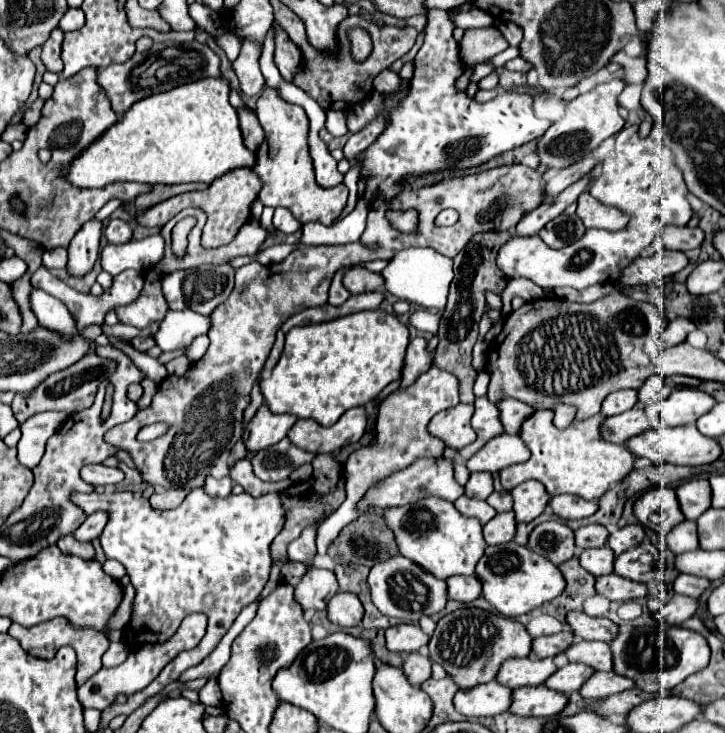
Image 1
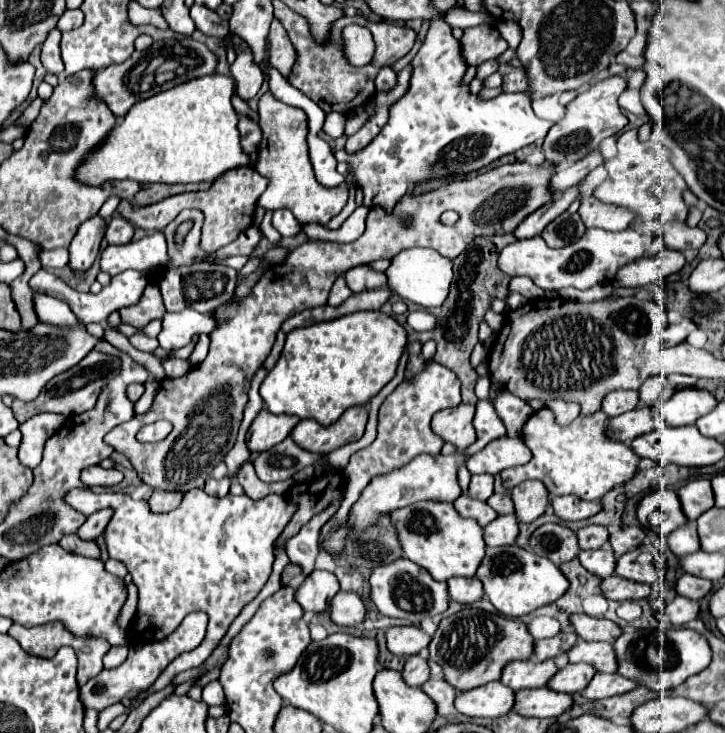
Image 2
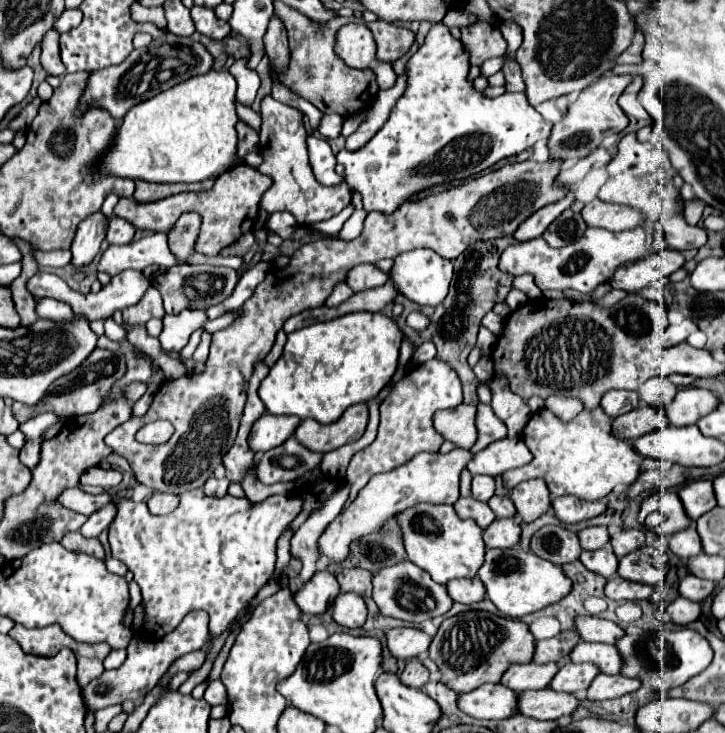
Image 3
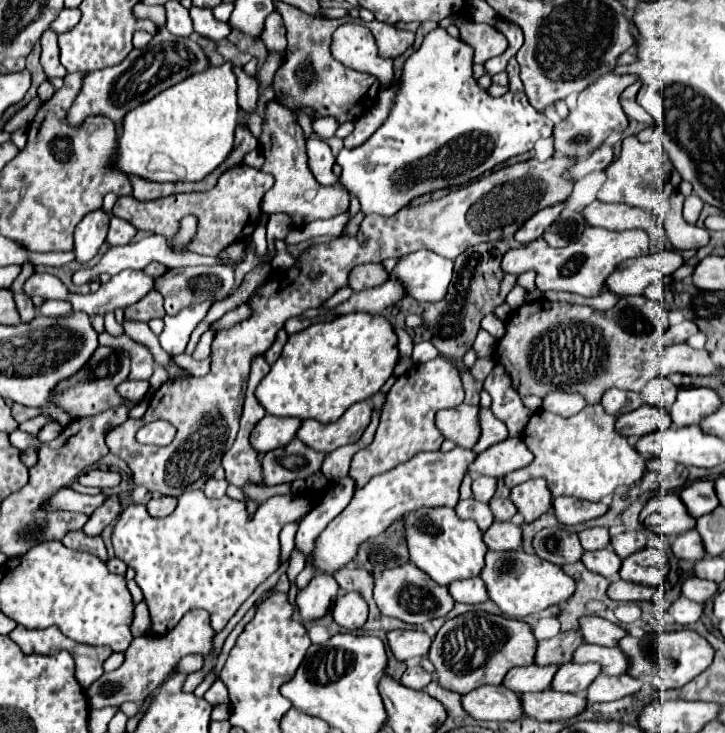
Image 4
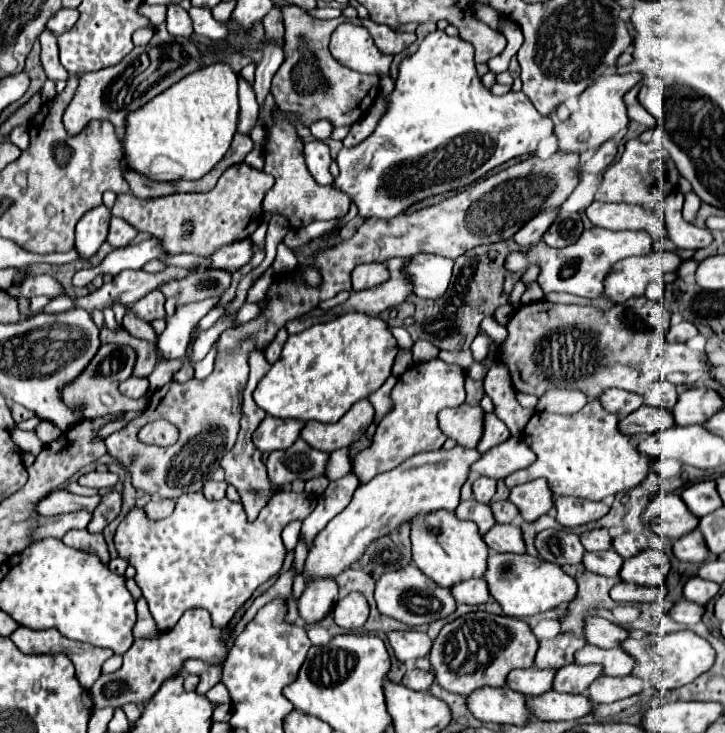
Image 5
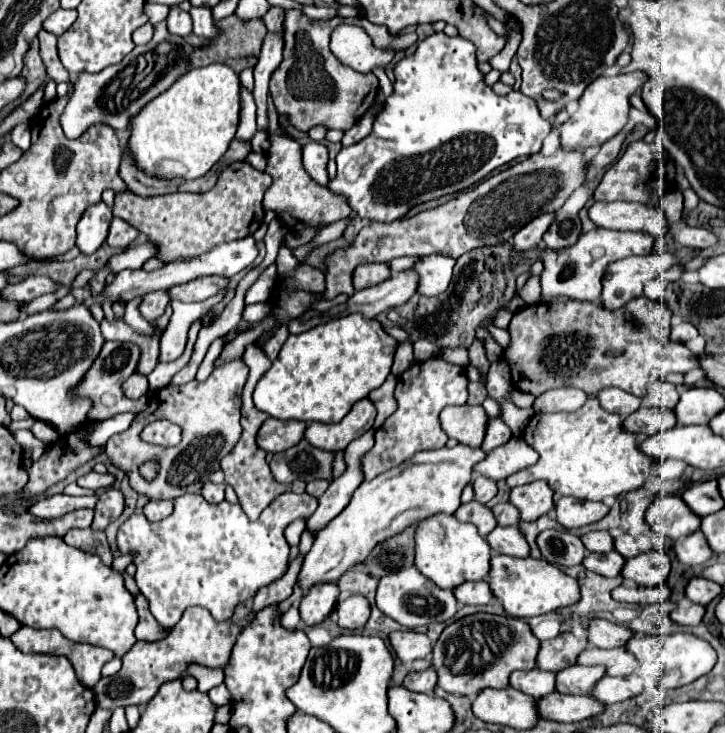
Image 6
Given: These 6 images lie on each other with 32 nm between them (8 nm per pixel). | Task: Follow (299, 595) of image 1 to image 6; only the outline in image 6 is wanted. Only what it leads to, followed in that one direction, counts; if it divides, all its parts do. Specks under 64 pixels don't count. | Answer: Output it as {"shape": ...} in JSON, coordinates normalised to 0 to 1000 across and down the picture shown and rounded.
{"shape":[[[436,797],[436,802],[425,802],[414,821],[414,840],[419,851],[433,854],[441,851],[458,832],[466,819],[463,797]]]}

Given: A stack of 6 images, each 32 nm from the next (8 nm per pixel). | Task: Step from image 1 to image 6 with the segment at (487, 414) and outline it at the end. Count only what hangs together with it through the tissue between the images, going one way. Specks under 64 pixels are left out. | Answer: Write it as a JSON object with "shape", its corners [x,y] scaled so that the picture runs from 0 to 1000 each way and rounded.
{"shape":[[[673,570],[673,584],[670,584],[670,595],[662,611],[668,611],[668,617],[676,617],[679,611],[698,606],[703,600],[706,589],[703,584],[690,573],[690,570]]]}

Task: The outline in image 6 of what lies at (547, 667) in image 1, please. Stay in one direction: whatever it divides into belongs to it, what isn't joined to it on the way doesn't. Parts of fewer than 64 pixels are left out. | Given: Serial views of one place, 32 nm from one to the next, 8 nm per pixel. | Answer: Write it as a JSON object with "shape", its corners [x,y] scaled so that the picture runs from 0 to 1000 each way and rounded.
{"shape":[[[737,911],[734,917],[706,917],[703,936],[734,952],[748,952],[764,944],[764,928],[767,928],[767,920]]]}

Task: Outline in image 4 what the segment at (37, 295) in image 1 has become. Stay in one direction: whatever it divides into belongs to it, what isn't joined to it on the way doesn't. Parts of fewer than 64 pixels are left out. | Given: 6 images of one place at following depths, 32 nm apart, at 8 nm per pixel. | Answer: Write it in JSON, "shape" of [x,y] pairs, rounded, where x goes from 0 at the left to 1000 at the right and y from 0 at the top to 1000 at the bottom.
{"shape":[[[61,409],[61,415],[52,420],[52,428],[66,431],[66,434],[94,431],[94,426],[99,426],[99,417],[88,409]]]}

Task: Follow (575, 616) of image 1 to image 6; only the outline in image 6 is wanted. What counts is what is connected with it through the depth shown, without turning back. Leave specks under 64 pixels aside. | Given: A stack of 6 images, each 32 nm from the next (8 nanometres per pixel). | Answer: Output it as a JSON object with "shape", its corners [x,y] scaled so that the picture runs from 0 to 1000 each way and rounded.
{"shape":[[[817,843],[811,851],[811,876],[822,884],[852,884],[861,881],[872,868],[872,859],[830,843]]]}

